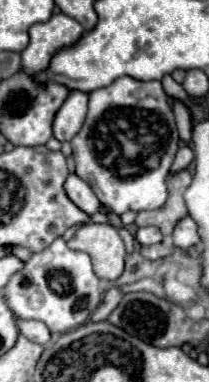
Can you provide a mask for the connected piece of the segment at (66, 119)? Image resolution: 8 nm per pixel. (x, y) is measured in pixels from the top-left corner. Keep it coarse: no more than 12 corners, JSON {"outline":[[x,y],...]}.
{"outline":[[71,91],[53,121],[53,137],[71,141],[87,113],[87,93]]}

